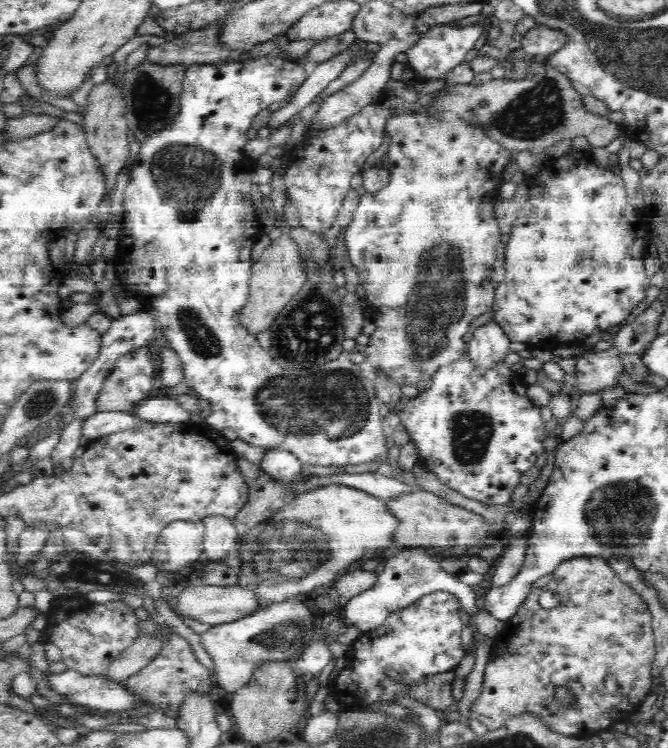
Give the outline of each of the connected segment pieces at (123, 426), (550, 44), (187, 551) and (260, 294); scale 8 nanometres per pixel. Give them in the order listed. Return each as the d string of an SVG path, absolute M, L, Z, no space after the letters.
M95 412L92 416L84 419L82 435L87 443L111 433L134 428L141 421L146 420L141 420L129 412Z
M534 23L534 26L524 33L519 53L524 58L544 58L558 52L568 40L568 32Z
M174 521L158 535L151 564L158 571L177 572L203 561L205 526L202 521Z
M283 234L278 240L273 240L262 252L259 260L253 263L249 280L248 302L243 306L240 317L246 330L254 335L268 330L279 312L305 285L309 273L305 259L298 260L299 250L296 250L296 245L289 234Z

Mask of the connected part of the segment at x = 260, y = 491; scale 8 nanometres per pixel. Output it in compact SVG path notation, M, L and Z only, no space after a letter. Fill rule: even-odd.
M237 458L237 461L249 485L248 502L240 509L233 521L238 536L236 541L238 550L242 541L240 536L244 536L260 522L268 520L290 500L288 496L291 494L291 486L272 481L271 477L263 472L260 464L250 463L244 458Z

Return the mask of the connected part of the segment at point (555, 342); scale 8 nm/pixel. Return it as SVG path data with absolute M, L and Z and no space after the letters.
M576 148L564 153L564 158L556 162L556 172L541 172L538 186L529 188L529 198L525 204L519 208L515 216L514 228L510 234L510 242L506 245L505 256L505 277L498 285L495 292L495 300L492 310L493 320L496 321L512 342L523 342L535 352L550 352L552 349L562 347L566 344L583 344L588 340L593 340L601 331L606 330L632 314L632 310L644 300L646 289L650 286L650 277L646 276L646 268L643 265L643 257L638 256L638 217L642 214L638 209L630 206L624 181L622 177L616 175L608 168L600 168L594 162L588 160L578 160L582 158Z

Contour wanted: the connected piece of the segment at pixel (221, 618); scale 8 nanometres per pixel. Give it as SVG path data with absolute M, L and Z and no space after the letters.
M190 580L190 584L182 593L172 599L172 610L180 617L190 617L210 626L218 626L224 622L232 622L252 614L261 608L260 596L253 588L242 586L210 586L203 585L200 580Z

